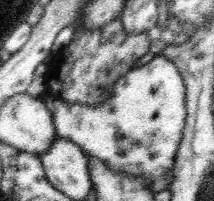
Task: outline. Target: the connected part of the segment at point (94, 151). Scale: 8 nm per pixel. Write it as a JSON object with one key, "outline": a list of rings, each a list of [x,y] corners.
{"outline":[[[157,54],[148,63],[135,67],[113,86],[111,97],[99,105],[70,104],[61,98],[45,95],[49,111],[53,111],[56,134],[61,139],[79,144],[85,154],[105,162],[115,172],[147,177],[149,182],[163,178],[174,167],[179,142],[183,138],[187,108],[185,107],[186,87],[181,70],[162,54]]]}

